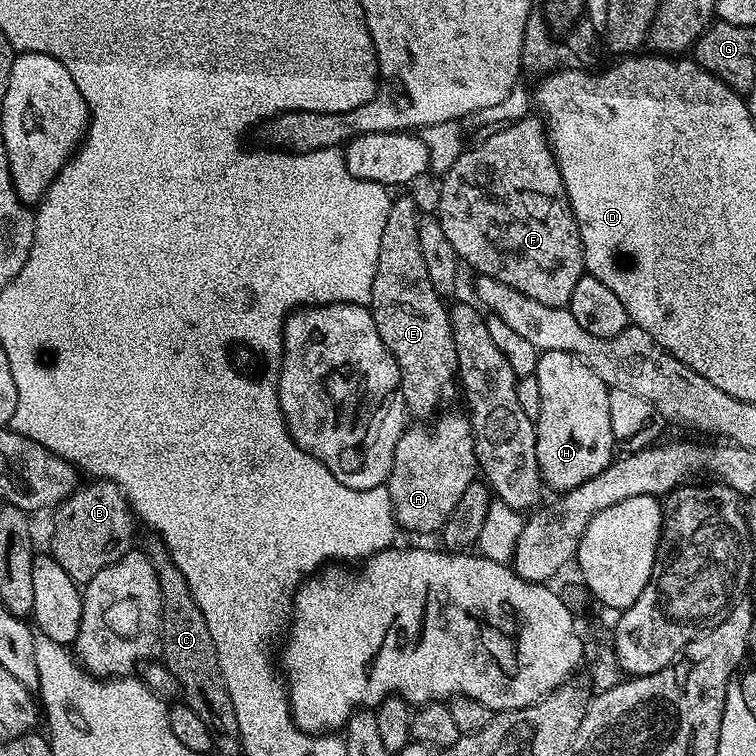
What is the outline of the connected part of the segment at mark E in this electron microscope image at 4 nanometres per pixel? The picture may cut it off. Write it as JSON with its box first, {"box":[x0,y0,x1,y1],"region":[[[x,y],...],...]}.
{"box":[370,196,457,418],"region":[[[396,196],[391,201],[382,231],[377,273],[372,279],[370,311],[378,334],[382,334],[382,342],[398,362],[398,396],[404,399],[403,407],[411,415],[413,412],[416,416],[432,418],[441,407],[444,391],[457,379],[457,366],[449,309],[434,290],[430,274],[426,274],[426,262],[422,262],[422,250],[418,250],[421,215],[421,209],[416,209],[415,202],[408,196]]]}

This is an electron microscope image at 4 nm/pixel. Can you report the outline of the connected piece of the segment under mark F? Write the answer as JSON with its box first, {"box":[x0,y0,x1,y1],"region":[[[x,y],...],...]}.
{"box":[434,114,586,307],"region":[[[529,114],[520,120],[497,127],[491,134],[493,136],[486,137],[481,144],[476,144],[473,148],[471,146],[465,147],[461,156],[450,166],[448,172],[442,176],[442,179],[439,181],[441,182],[440,197],[436,200],[434,215],[439,220],[442,230],[446,233],[450,246],[454,246],[457,256],[460,257],[467,267],[469,264],[473,268],[473,273],[494,278],[498,282],[502,282],[506,286],[526,294],[526,298],[534,298],[546,306],[565,307],[570,294],[574,294],[574,286],[578,286],[578,278],[585,275],[586,272],[584,267],[584,247],[580,241],[580,231],[576,225],[576,219],[564,189],[562,174],[556,165],[556,159],[552,153],[552,145],[548,142],[545,121],[539,115]]]}

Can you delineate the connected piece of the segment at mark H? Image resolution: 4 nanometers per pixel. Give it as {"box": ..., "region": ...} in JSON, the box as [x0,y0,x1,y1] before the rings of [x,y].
{"box":[535,350,614,494],"region":[[[562,350],[539,353],[535,376],[541,391],[541,414],[535,420],[537,464],[543,483],[561,494],[594,478],[614,459],[609,387],[586,362]]]}

